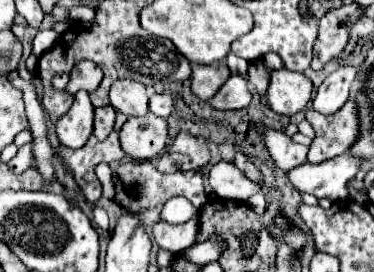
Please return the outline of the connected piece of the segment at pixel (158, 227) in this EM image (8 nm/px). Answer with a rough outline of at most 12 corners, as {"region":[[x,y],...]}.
{"region":[[197,217],[181,225],[157,221],[153,237],[161,249],[181,253],[195,243]]}

